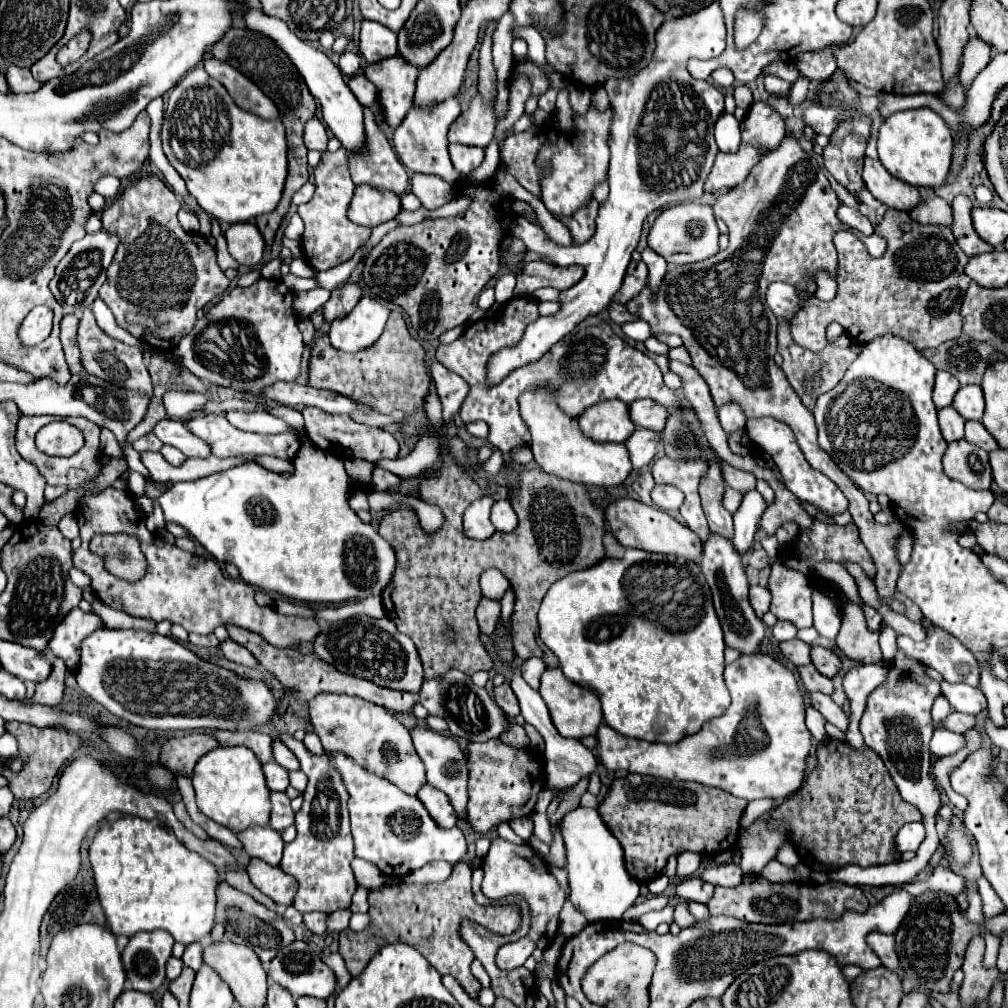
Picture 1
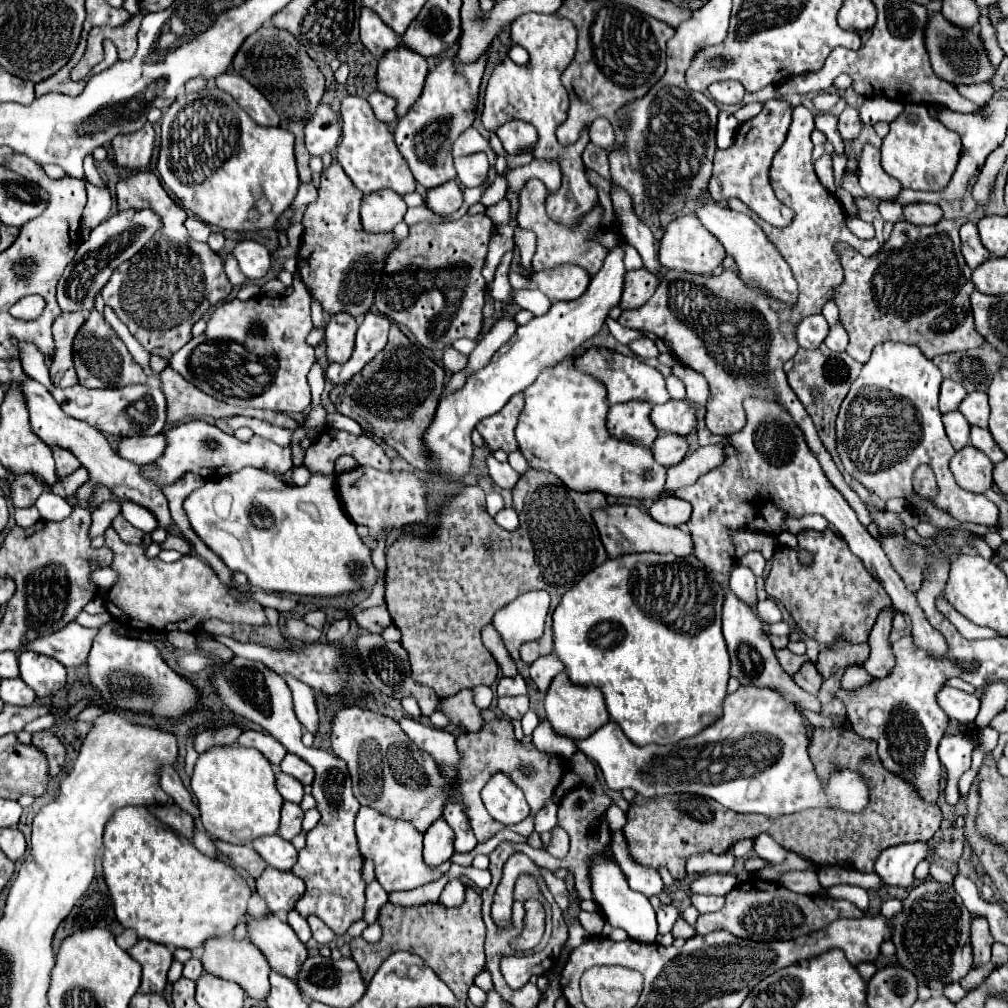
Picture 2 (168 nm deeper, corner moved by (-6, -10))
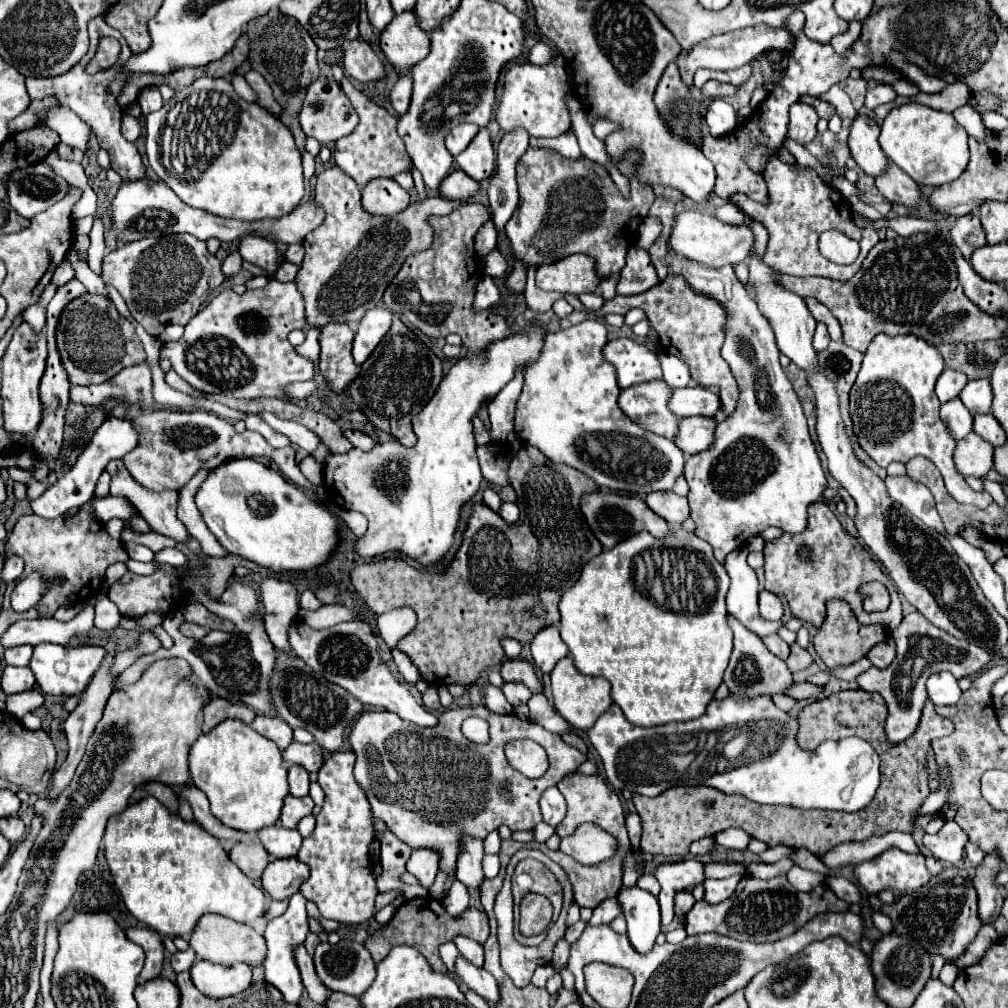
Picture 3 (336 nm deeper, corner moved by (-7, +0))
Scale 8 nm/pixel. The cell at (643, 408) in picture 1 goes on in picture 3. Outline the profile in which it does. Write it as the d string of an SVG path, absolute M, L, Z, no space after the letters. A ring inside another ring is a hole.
M687 386L673 390L669 408L677 416L715 416L721 402L719 396L703 386Z

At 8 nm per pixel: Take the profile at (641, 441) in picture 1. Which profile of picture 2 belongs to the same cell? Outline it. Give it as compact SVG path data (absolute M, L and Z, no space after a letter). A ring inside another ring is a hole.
M660 434L654 444L650 446L652 454L654 454L654 460L660 464L660 466L674 466L678 464L686 450L688 450L688 442L686 438L682 436L676 436L676 434Z

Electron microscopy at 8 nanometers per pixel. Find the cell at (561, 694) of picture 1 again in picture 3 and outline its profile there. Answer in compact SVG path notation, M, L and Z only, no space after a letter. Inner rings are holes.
M571 656L559 660L551 672L551 690L557 712L577 730L589 730L595 720L613 704L609 696L609 682L599 676L585 676L575 666Z

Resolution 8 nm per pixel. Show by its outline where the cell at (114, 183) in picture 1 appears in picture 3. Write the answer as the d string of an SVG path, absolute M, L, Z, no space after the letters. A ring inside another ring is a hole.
M63 106L49 108L45 112L45 116L43 116L43 126L55 130L61 136L61 142L65 142L65 144L69 144L73 148L79 148L79 150L87 148L91 130L69 108L63 108Z

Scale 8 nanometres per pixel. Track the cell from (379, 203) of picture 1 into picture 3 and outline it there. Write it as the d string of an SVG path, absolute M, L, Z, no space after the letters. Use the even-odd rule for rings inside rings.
M375 178L363 188L363 208L375 216L399 214L409 206L409 194L393 178Z

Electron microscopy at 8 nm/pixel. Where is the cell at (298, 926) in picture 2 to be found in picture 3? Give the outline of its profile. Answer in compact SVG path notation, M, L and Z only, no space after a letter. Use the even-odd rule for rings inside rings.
M297 892L291 900L289 900L289 908L285 914L269 920L267 928L265 928L265 940L267 940L267 958L265 958L265 980L269 984L273 984L281 994L283 998L289 1002L289 1004L297 1004L299 998L301 998L301 992L303 992L303 982L301 982L301 976L299 976L299 968L297 968L297 962L293 958L293 950L305 942L305 936L309 932L309 926L307 926L307 912L305 912L305 898L301 892Z

